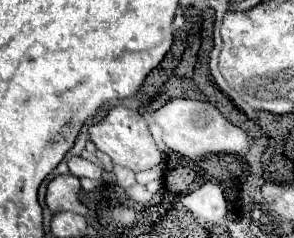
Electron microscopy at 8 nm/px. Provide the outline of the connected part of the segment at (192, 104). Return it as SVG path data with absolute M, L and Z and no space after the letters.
M176 98L176 100L164 104L160 110L156 110L152 116L154 116L154 122L162 128L162 140L166 144L166 148L170 148L172 152L178 152L190 160L202 158L206 154L236 154L236 146L238 146L238 154L248 152L250 144L248 144L246 132L242 128L234 126L232 122L228 122L210 102Z

